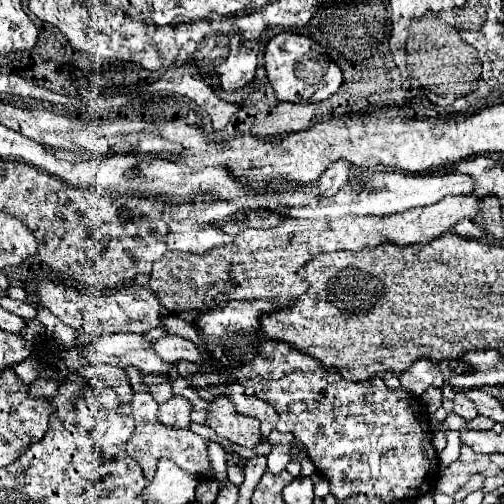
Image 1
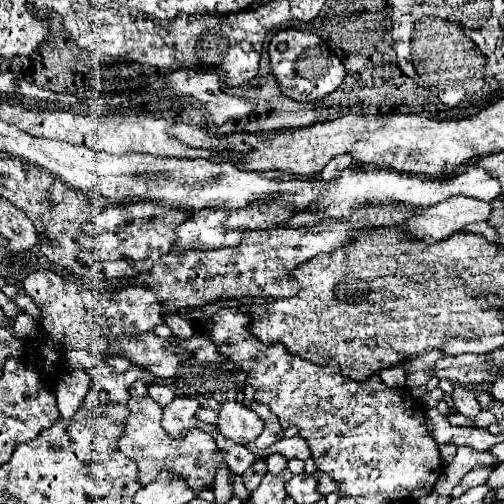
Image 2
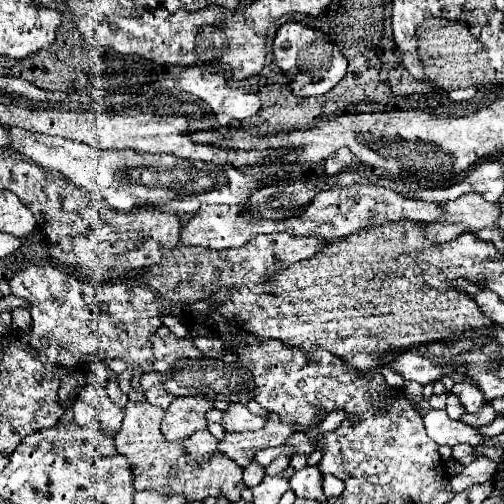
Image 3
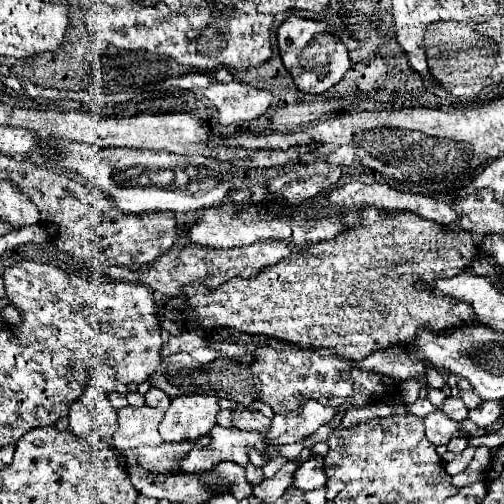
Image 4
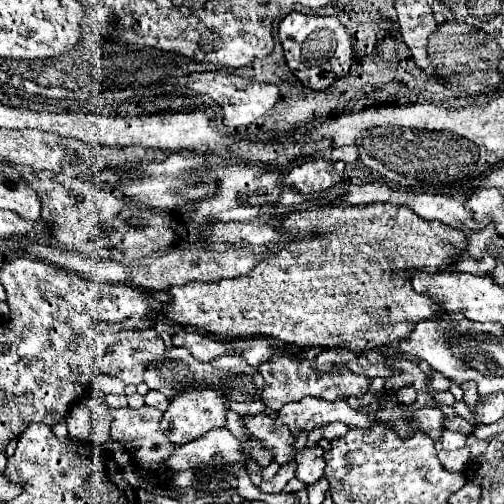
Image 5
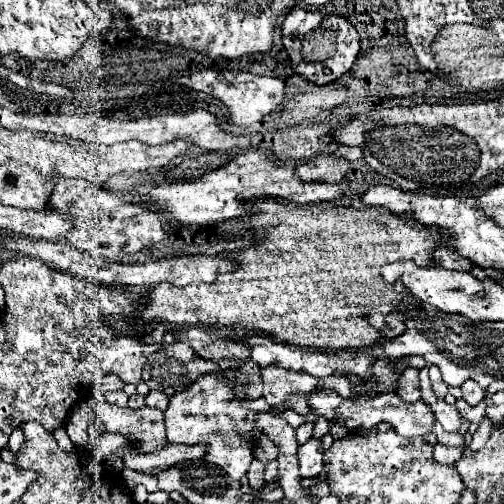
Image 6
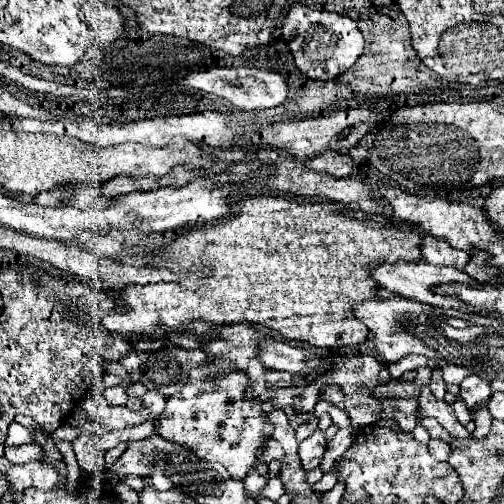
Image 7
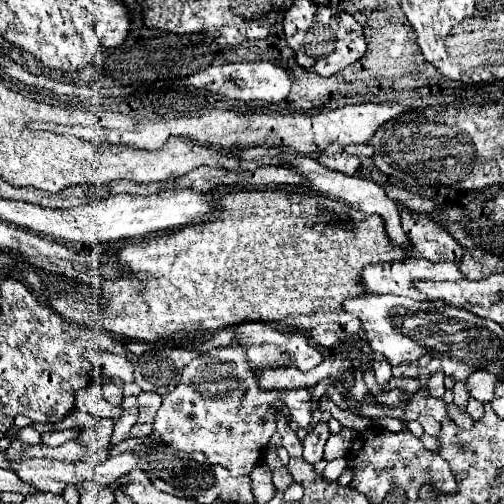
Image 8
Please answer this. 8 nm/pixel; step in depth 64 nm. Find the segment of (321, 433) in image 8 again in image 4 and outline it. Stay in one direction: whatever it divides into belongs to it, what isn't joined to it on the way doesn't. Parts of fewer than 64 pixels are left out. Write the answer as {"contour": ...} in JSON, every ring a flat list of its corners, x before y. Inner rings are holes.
{"contour":[[310,456,306,462,300,464,300,468,294,474,296,488,308,492,314,488,320,488,326,484,326,472,324,472,324,458,322,456]]}

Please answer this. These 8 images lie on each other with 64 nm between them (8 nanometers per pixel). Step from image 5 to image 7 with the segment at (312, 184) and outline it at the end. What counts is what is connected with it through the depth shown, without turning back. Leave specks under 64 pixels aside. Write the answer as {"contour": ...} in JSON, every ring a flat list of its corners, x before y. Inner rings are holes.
{"contour":[[328,148,324,154,318,154,316,158,308,160,308,168,318,172,328,172,336,178,346,178,354,170,354,160,342,152]]}

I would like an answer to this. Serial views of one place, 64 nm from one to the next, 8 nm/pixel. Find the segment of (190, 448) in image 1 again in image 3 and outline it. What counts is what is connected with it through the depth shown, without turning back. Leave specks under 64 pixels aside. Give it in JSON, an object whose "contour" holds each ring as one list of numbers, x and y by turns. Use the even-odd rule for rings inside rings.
{"contour":[[128,402,124,408,124,422,120,432,114,436,116,450,132,464,134,488,136,490,152,490,158,494,182,494,186,502,204,502,208,496,212,498,228,498,230,502,240,500,246,484,242,480,242,468,222,456,216,454,218,440,208,432,194,432,184,442,168,442,160,432,164,410,142,402]]}

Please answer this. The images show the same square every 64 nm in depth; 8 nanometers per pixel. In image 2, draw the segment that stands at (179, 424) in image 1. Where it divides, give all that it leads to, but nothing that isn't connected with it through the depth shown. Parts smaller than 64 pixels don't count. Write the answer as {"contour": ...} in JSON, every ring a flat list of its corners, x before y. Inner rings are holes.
{"contour":[[176,396,166,408,162,416,162,428,168,432,172,438,184,436,186,430,196,428,198,418,196,412,202,410,202,404,196,398,190,396]]}

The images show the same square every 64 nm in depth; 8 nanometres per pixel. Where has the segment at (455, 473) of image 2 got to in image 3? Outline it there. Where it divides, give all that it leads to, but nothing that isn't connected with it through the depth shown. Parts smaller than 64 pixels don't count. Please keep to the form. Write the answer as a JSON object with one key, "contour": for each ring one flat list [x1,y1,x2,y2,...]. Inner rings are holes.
{"contour":[[456,444,456,448,452,448,452,456,462,464,470,464,472,460,476,460,474,448,470,448,470,444]]}

